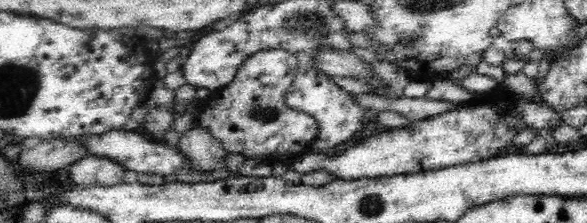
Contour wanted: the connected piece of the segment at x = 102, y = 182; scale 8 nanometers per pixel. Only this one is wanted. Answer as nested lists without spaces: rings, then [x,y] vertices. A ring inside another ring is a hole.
[[[87,155],[68,166],[69,178],[82,187],[110,187],[122,184],[125,171],[119,163],[95,155]]]

